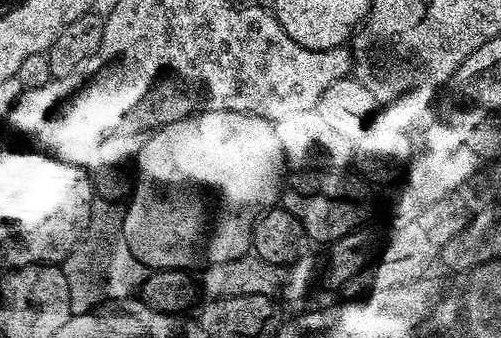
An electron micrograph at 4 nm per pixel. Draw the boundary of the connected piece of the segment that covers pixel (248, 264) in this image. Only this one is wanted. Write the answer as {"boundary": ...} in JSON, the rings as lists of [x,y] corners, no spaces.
{"boundary":[[[247,254],[240,258],[232,258],[232,262],[207,264],[201,269],[201,295],[203,292],[203,297],[211,300],[247,296],[248,294],[269,296],[275,302],[302,300],[306,296],[306,291],[314,284],[314,260],[312,256],[310,254],[301,256],[300,259],[291,264],[273,264],[272,262],[264,262],[256,255]]]}

